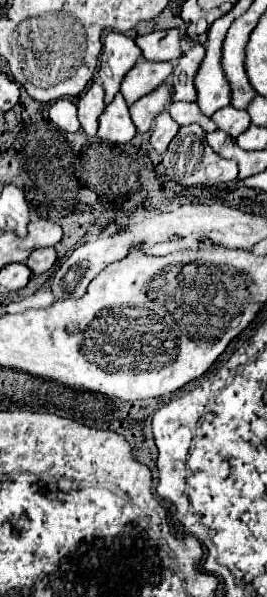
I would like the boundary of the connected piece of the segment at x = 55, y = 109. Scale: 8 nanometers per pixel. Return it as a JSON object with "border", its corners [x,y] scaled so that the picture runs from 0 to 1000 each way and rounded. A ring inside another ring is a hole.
{"border":[[[228,164],[213,168],[191,181],[184,181],[184,198],[191,204],[206,204],[228,218],[243,221],[288,221],[296,218],[296,201],[288,201],[288,178],[251,168]]]}

